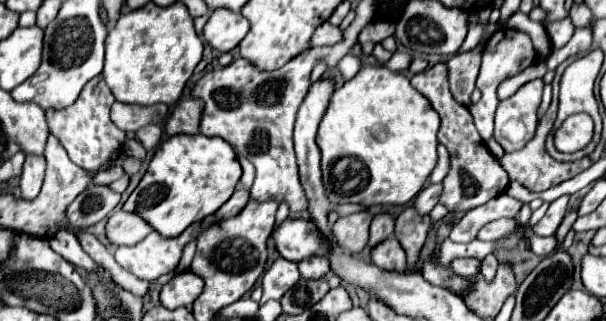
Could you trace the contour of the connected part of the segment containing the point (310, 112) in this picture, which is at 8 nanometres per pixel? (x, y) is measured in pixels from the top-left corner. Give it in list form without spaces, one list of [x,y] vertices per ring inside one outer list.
[[[321,78],[317,82],[311,84],[301,108],[299,108],[299,114],[297,114],[297,122],[295,122],[295,154],[297,154],[297,164],[299,164],[299,176],[301,176],[301,184],[305,188],[305,194],[307,194],[307,200],[309,200],[309,214],[313,218],[313,222],[317,224],[317,228],[321,228],[321,232],[325,236],[331,238],[329,234],[329,226],[327,226],[327,214],[329,214],[329,200],[325,196],[325,190],[323,190],[323,182],[321,182],[321,168],[319,168],[319,148],[315,144],[315,134],[317,134],[317,128],[319,128],[319,122],[321,118],[325,116],[325,110],[329,106],[329,100],[335,92],[335,80],[333,78]]]

